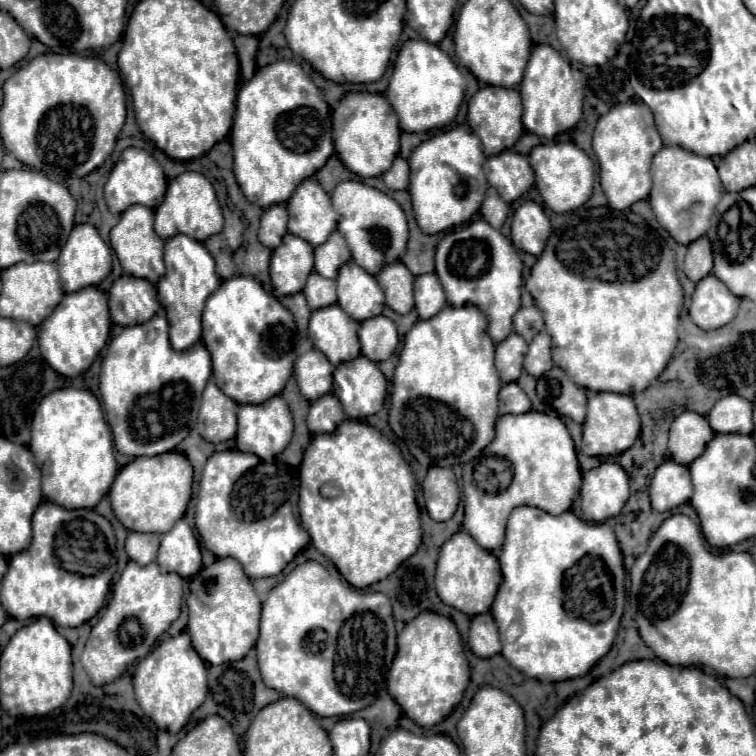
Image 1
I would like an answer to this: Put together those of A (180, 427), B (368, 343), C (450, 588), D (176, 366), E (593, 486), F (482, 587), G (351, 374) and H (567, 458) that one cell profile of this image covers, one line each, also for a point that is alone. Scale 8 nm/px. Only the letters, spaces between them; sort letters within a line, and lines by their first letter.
A D
B
C F
E
G
H

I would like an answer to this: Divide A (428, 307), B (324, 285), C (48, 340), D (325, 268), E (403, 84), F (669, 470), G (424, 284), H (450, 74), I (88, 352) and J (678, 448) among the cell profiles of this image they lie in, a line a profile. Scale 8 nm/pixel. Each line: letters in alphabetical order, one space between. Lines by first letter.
A G
B
C I
D
E H
F
J

